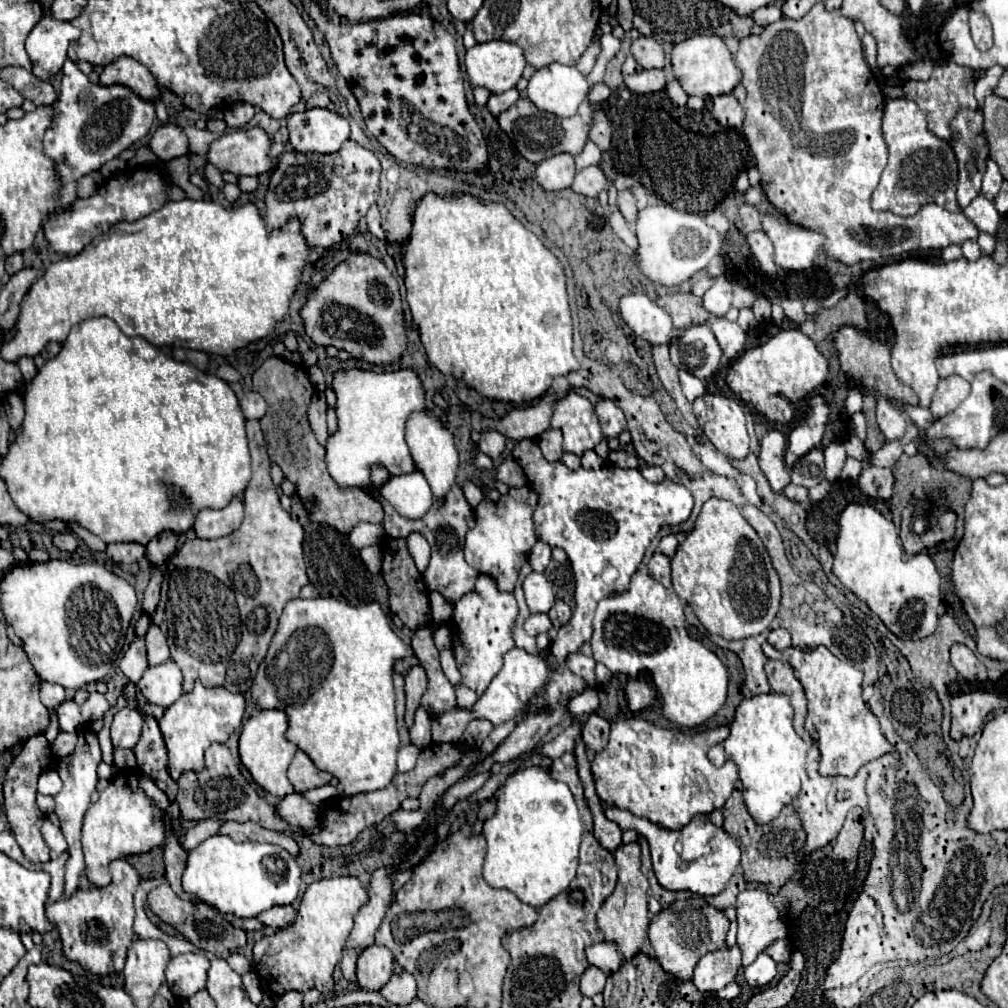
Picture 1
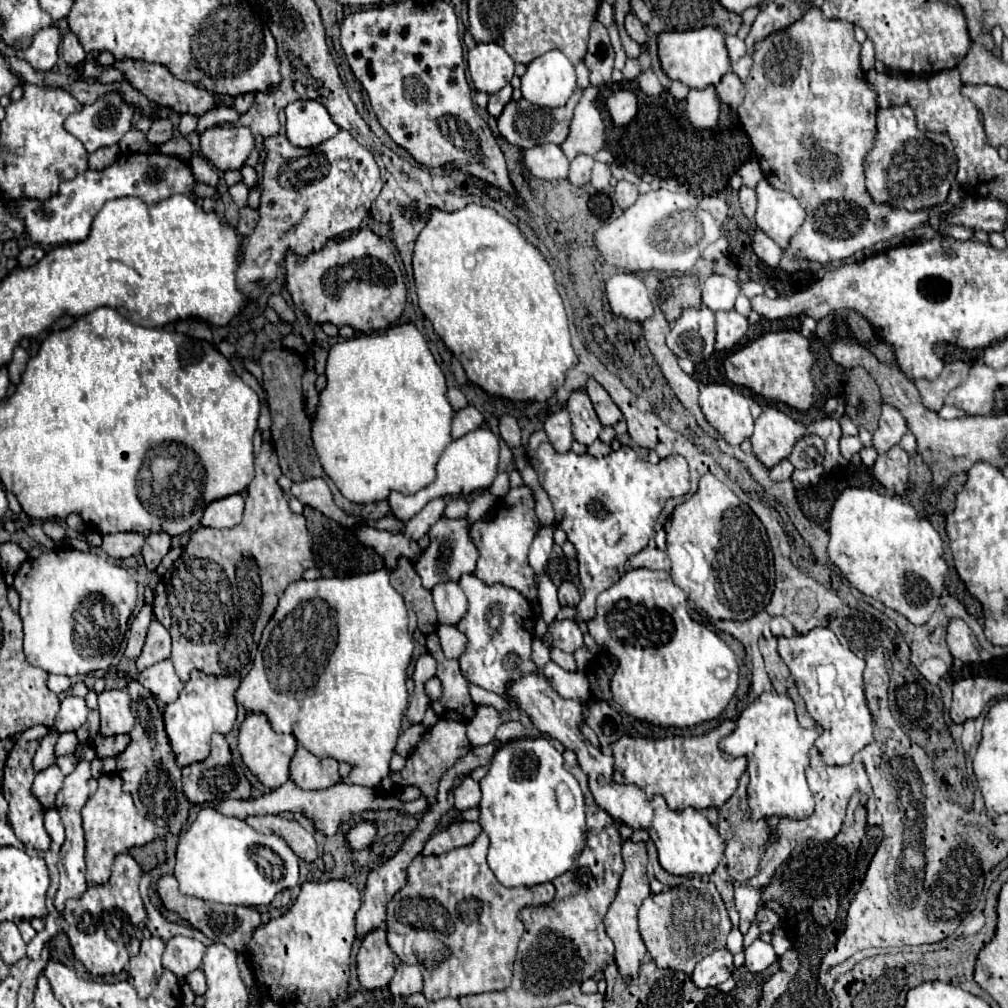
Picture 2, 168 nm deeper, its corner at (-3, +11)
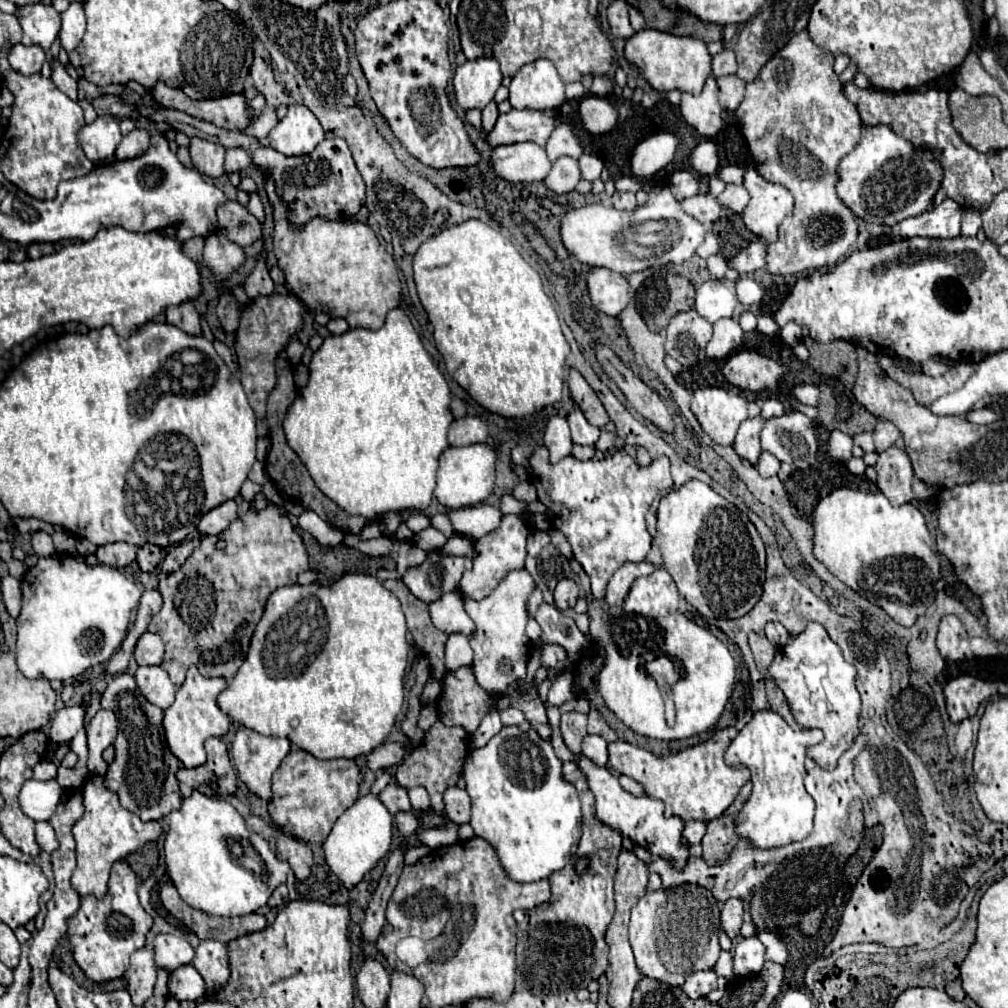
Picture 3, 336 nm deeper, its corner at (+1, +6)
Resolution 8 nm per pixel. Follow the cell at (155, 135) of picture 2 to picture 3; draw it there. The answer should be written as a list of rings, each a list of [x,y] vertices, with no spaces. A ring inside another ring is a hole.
[[[132,130],[118,144],[118,148],[114,152],[114,158],[116,160],[138,158],[146,152],[146,146],[150,146],[150,134],[146,130]]]

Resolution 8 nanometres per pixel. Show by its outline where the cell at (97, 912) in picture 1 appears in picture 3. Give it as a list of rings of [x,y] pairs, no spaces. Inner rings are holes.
[[[120,860],[112,866],[108,894],[102,900],[92,896],[82,898],[80,910],[68,920],[68,938],[74,960],[94,982],[108,982],[124,976],[132,952],[142,948],[146,942],[146,934],[152,928],[152,916],[140,906],[136,890],[136,874],[124,860]]]

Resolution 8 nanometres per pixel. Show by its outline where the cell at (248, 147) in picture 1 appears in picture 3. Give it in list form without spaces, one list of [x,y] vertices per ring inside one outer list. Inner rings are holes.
[[[192,138],[190,158],[192,158],[194,170],[202,176],[218,178],[224,174],[224,146],[218,146],[202,138]]]

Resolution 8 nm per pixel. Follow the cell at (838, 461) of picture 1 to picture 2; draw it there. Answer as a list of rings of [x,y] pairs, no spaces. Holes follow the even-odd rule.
[[[842,435],[840,437],[840,451],[842,451],[842,457],[846,461],[850,461],[852,455],[860,451],[860,447],[862,447],[862,443],[860,443],[858,437],[850,437],[850,435]]]

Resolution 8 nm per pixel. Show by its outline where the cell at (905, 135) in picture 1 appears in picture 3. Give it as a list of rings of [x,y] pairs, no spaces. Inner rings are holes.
[[[864,126],[860,142],[846,154],[838,168],[838,198],[862,222],[894,226],[900,220],[926,212],[942,182],[942,166],[930,150],[916,150],[910,142],[896,136],[890,126]]]

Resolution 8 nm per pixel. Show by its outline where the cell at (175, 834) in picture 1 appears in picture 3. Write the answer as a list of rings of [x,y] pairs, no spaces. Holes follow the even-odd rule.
[[[118,674],[112,678],[102,696],[102,704],[112,706],[118,720],[118,738],[114,742],[116,758],[108,766],[108,772],[104,776],[106,788],[118,794],[120,804],[126,810],[136,812],[138,806],[138,814],[144,822],[162,820],[168,812],[178,810],[182,802],[182,794],[178,790],[176,780],[180,760],[170,752],[166,744],[162,728],[162,710],[142,696],[134,676],[130,674]]]

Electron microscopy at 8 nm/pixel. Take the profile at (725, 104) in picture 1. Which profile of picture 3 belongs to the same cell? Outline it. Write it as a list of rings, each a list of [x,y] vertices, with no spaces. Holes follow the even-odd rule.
[[[722,76],[718,78],[718,100],[722,108],[736,110],[744,98],[746,84],[738,76]]]

